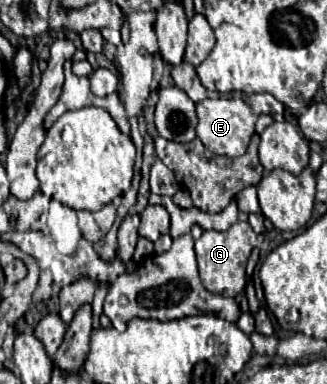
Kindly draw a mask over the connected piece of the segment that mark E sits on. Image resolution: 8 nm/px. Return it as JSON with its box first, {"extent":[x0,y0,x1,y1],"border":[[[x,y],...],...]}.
{"extent":[196,97,256,157],"border":[[[206,97],[204,101],[196,103],[196,113],[198,113],[196,135],[204,143],[206,149],[210,149],[216,155],[226,155],[226,157],[240,157],[246,153],[250,137],[254,135],[256,115],[242,99],[224,99],[224,97],[210,99],[210,97]]]}

